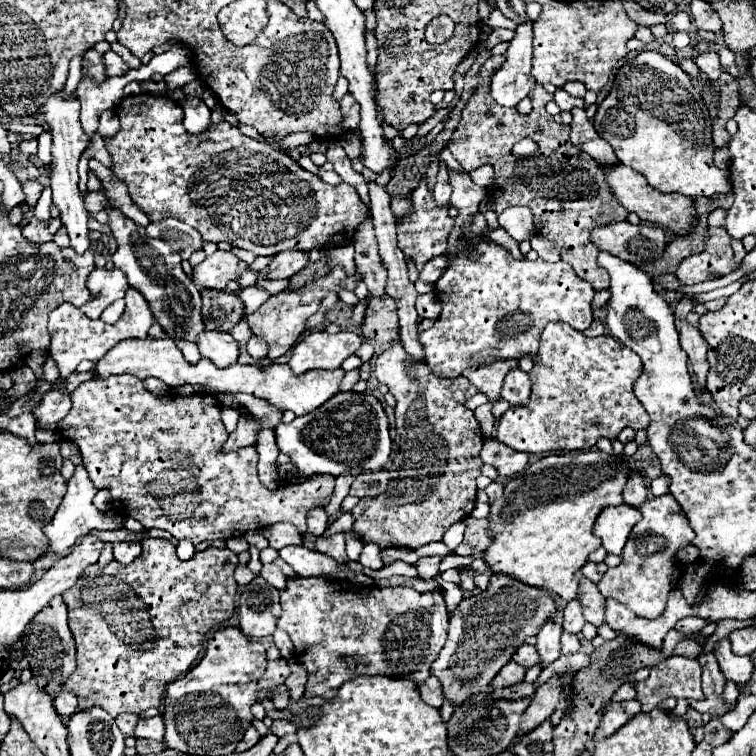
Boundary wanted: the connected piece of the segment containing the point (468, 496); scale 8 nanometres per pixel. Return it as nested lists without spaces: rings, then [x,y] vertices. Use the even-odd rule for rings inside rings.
[[[392,340],[390,348],[384,350],[374,360],[376,378],[390,388],[396,398],[396,438],[392,444],[392,460],[390,460],[390,488],[374,498],[362,498],[354,512],[354,530],[360,534],[364,542],[376,542],[380,548],[402,546],[402,548],[420,548],[430,542],[440,542],[442,534],[458,520],[470,516],[476,504],[476,478],[480,476],[478,458],[480,448],[484,444],[484,436],[474,418],[474,412],[464,404],[476,394],[476,388],[464,378],[438,378],[428,372],[424,364],[410,364],[408,354],[404,352],[400,340]]]

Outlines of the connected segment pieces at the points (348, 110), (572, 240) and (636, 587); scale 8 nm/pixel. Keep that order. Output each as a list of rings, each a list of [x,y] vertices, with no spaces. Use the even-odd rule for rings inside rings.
[[[346,92],[344,98],[340,100],[340,108],[342,108],[342,116],[344,116],[344,128],[356,130],[360,124],[360,106],[356,104],[356,100],[352,98],[350,92]]]
[[[504,54],[492,56],[478,72],[478,86],[462,110],[460,124],[454,130],[448,148],[466,172],[472,172],[482,164],[490,164],[494,168],[496,184],[490,188],[490,196],[498,214],[508,206],[530,206],[534,212],[536,232],[560,248],[560,258],[572,264],[574,272],[582,280],[590,282],[594,290],[608,288],[608,272],[596,264],[600,250],[592,244],[590,234],[596,226],[626,220],[628,210],[608,192],[608,184],[604,184],[604,176],[600,176],[598,162],[570,142],[570,126],[558,124],[544,110],[554,97],[542,84],[537,83],[528,95],[533,104],[530,114],[520,114],[516,108],[506,108],[492,100],[488,78],[504,60]],[[526,136],[538,144],[538,150],[532,156],[514,158],[510,154],[512,146]]]
[[[662,494],[658,498],[646,500],[644,506],[640,506],[640,512],[642,520],[630,532],[630,538],[622,552],[622,562],[616,568],[608,568],[596,586],[602,596],[614,598],[638,616],[652,620],[664,612],[668,594],[678,588],[682,570],[676,554],[692,542],[694,530],[690,528],[688,518],[672,494]]]

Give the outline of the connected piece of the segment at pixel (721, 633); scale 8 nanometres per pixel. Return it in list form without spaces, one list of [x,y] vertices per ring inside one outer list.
[[[724,619],[719,620],[716,622],[716,631],[708,636],[708,640],[706,645],[704,646],[704,653],[711,652],[713,650],[713,647],[715,643],[720,639],[724,637],[728,637],[731,632],[733,632],[736,629],[745,628],[745,627],[751,627],[752,626],[752,620],[733,620],[733,619]]]

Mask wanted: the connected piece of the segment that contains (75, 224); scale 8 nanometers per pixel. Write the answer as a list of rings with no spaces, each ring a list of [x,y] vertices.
[[[64,90],[54,92],[44,106],[38,108],[38,114],[44,116],[46,126],[50,128],[52,134],[52,162],[50,162],[50,188],[52,188],[52,200],[60,210],[60,218],[68,230],[70,236],[70,246],[76,248],[76,252],[84,252],[90,244],[88,240],[88,212],[82,202],[82,192],[78,190],[78,160],[80,154],[88,148],[90,140],[84,136],[78,120],[80,112],[80,102],[76,98],[76,92],[72,92],[68,98],[64,98]]]

